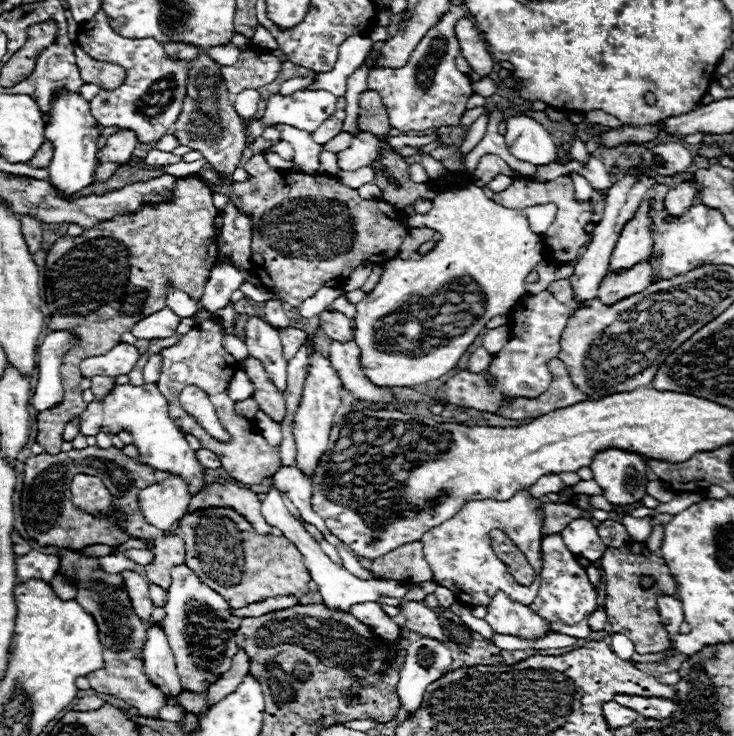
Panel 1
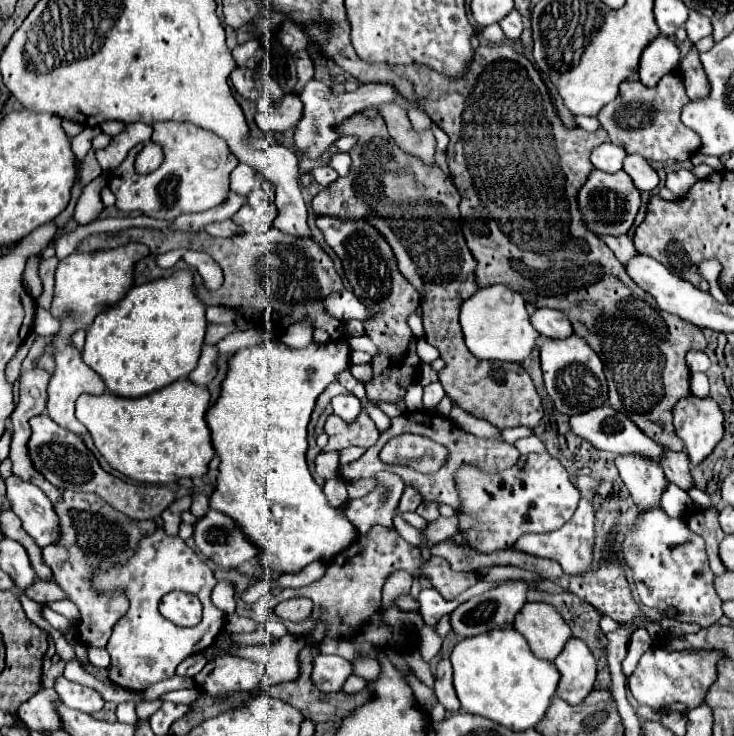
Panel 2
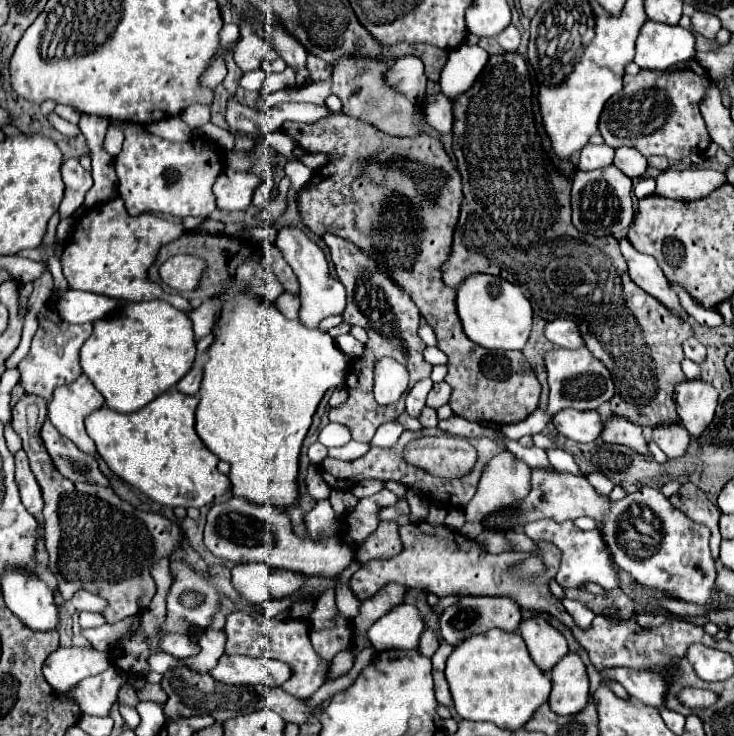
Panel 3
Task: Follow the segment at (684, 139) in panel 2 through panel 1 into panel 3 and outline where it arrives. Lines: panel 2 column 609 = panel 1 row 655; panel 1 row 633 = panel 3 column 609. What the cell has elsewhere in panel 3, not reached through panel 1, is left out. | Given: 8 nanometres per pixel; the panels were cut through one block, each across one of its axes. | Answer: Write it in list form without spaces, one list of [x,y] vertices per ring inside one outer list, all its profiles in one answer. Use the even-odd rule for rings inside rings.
[[[696,62],[696,72],[688,70],[640,70],[636,76],[624,76],[624,90],[606,102],[600,116],[600,134],[612,148],[632,146],[646,158],[666,156],[682,160],[690,154],[704,154],[710,136],[700,114],[700,102],[706,96],[710,78]]]

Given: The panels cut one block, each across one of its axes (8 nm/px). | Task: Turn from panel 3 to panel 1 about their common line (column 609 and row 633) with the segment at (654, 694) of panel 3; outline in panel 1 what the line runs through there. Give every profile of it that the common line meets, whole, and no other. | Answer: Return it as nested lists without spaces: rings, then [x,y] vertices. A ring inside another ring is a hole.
[[[658,596],[656,610],[662,616],[662,624],[666,624],[666,630],[670,634],[678,634],[680,624],[684,622],[684,612],[682,612],[680,600],[676,596]]]

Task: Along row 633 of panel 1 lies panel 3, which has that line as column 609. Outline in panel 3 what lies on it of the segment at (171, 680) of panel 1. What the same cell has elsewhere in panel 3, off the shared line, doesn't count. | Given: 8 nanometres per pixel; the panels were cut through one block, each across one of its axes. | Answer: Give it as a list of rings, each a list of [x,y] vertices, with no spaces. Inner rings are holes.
[[[588,144],[582,152],[580,152],[580,162],[578,168],[580,170],[596,170],[596,168],[606,168],[612,164],[614,158],[614,148],[602,144],[602,146],[594,146]]]

